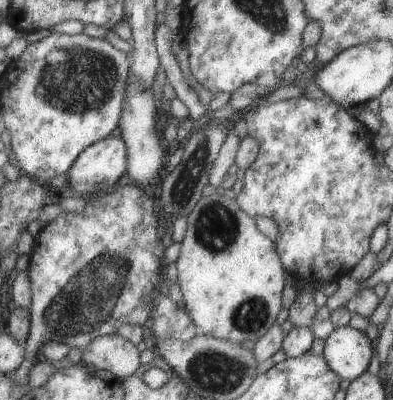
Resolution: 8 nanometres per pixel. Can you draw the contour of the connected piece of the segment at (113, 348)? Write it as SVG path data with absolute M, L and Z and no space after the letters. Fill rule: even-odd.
M117 333L99 335L80 349L81 361L96 369L106 369L122 379L140 365L136 346Z

